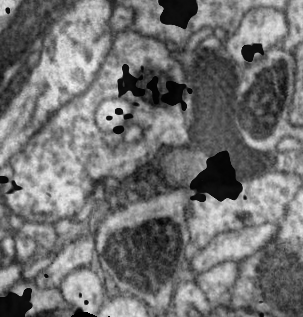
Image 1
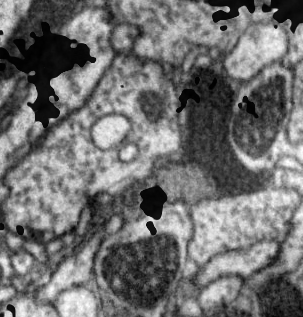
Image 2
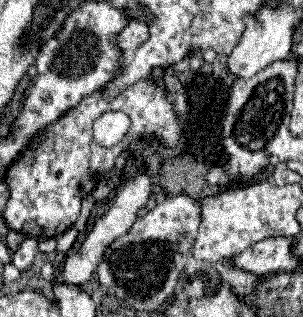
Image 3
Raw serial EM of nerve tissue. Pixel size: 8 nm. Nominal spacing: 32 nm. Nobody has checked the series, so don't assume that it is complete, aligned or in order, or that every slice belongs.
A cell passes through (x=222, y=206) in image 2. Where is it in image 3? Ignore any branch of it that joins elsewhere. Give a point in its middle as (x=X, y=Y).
(x=239, y=218)

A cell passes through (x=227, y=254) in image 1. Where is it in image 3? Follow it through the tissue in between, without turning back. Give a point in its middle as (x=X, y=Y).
(x=273, y=256)

